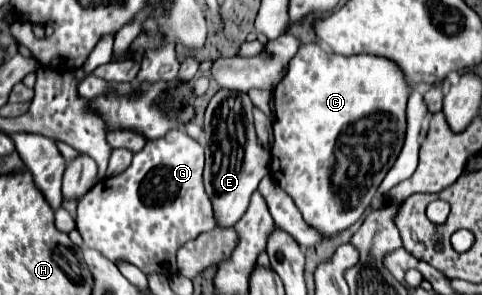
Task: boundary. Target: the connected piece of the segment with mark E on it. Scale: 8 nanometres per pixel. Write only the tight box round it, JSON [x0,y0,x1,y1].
[205,89,271,227]

